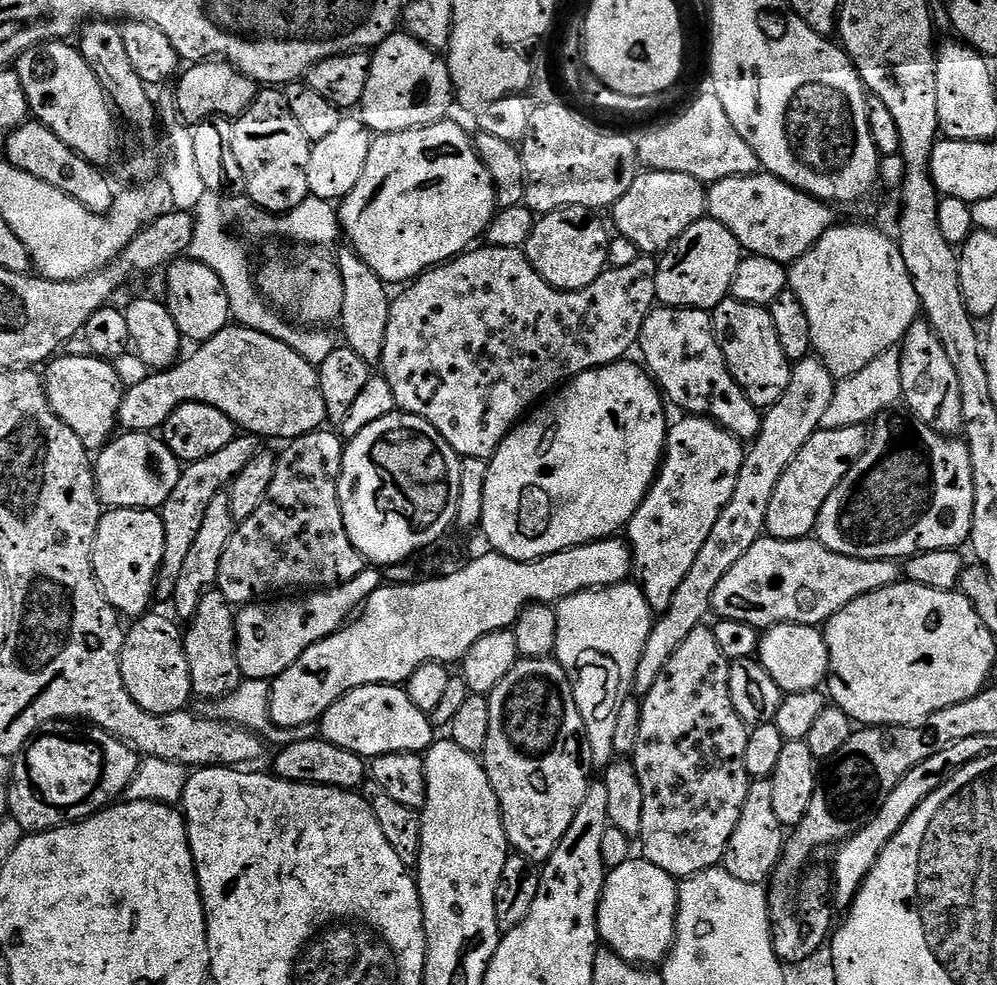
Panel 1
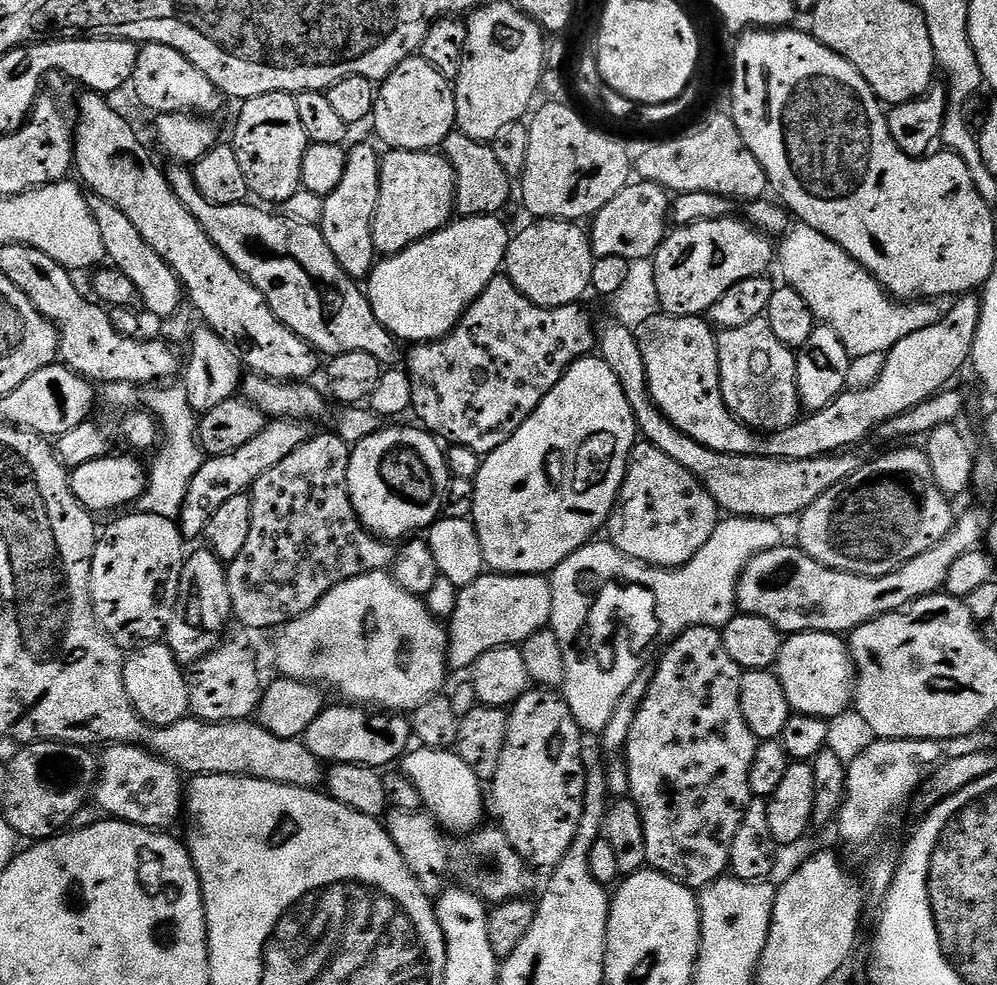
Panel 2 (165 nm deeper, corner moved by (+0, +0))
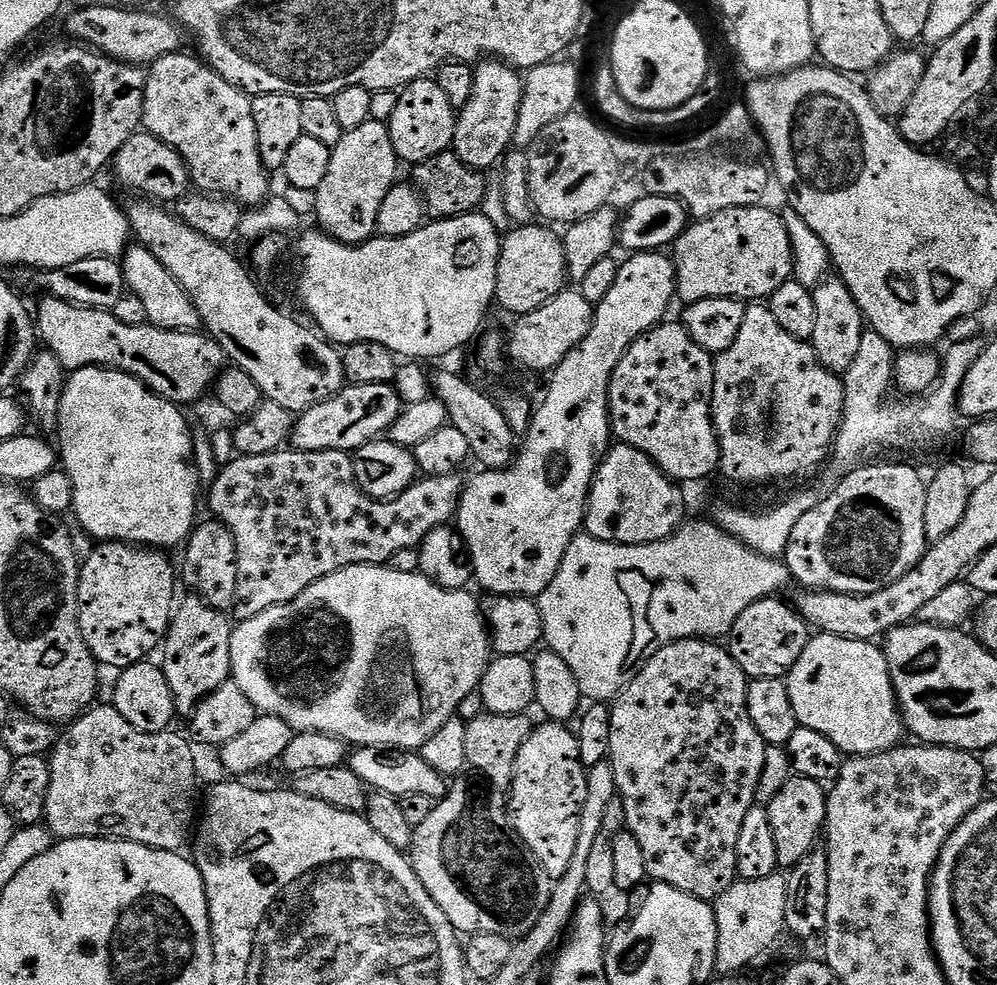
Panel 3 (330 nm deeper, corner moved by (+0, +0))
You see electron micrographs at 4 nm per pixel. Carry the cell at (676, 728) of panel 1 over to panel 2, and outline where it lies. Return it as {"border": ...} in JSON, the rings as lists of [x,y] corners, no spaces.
{"border":[[[697,624],[680,633],[667,645],[660,665],[652,672],[652,681],[648,687],[646,698],[634,718],[634,726],[630,726],[630,738],[626,745],[626,759],[630,774],[630,790],[628,796],[638,806],[638,814],[642,814],[642,830],[646,830],[646,858],[649,869],[666,874],[680,884],[693,890],[703,890],[709,884],[721,879],[729,871],[728,859],[734,842],[734,834],[738,834],[738,826],[742,826],[742,818],[746,814],[748,804],[754,798],[750,790],[750,762],[754,762],[754,750],[758,743],[756,735],[746,726],[746,718],[742,718],[740,705],[740,677],[742,670],[726,654],[726,646],[721,629],[707,628]]]}

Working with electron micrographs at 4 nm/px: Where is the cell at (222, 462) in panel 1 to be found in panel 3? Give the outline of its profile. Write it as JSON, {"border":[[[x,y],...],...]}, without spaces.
{"border":[[[348,384],[337,396],[295,417],[291,447],[297,452],[338,450],[355,454],[391,430],[398,422],[401,407],[400,395],[392,384]]]}

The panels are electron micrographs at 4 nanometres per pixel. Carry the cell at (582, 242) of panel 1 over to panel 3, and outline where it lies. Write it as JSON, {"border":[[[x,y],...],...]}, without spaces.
{"border":[[[533,222],[511,229],[500,241],[495,303],[519,318],[546,306],[569,283],[566,250],[561,233],[551,232],[543,223]]]}

